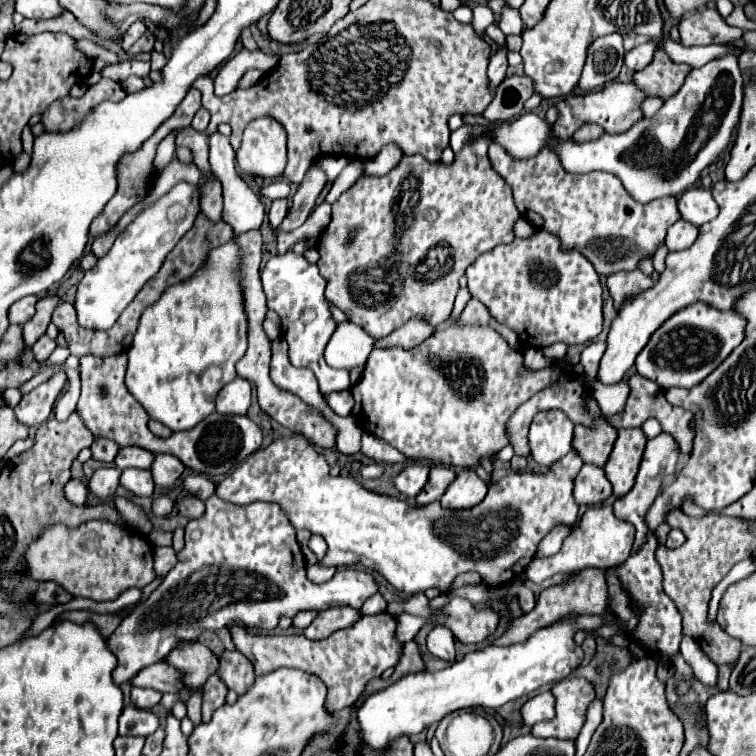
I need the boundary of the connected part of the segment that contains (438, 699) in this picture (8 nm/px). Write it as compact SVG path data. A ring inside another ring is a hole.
M563 616L553 622L553 626L541 628L531 634L525 642L513 646L485 646L467 654L461 662L439 670L439 672L419 672L401 678L397 684L371 694L357 718L361 734L369 748L385 750L391 740L399 736L417 736L431 724L439 724L447 714L461 708L501 708L503 704L527 696L547 682L559 682L567 678L583 660L581 646L575 644L573 636L579 630L591 630L604 623L603 616Z

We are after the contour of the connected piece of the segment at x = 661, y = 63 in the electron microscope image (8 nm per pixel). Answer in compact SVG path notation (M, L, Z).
M657 46L653 62L635 74L635 84L647 96L661 96L667 100L679 92L689 72L691 72L689 64L673 64L673 60L669 60L665 50Z

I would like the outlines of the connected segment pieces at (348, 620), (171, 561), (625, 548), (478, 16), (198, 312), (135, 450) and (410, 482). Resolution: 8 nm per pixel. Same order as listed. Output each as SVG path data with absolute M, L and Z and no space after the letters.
M329 608L329 610L321 612L315 618L315 622L312 622L303 630L303 634L311 640L325 639L339 628L353 626L359 618L361 618L359 610L353 610L353 608Z
M171 546L154 547L153 561L156 577L165 577L177 562L176 552Z
M591 506L585 510L579 526L571 528L569 536L563 540L563 546L555 556L531 560L531 564L527 566L527 578L531 578L533 584L541 584L543 580L547 580L559 572L583 570L587 566L591 566L591 568L619 566L629 558L633 540L635 540L633 524L615 518L611 506Z
M479 4L473 9L472 26L476 34L483 38L486 29L493 23L494 14L485 4Z
M231 240L229 244L213 248L205 258L203 268L191 278L169 286L155 304L145 308L133 344L127 352L129 366L125 384L153 420L163 422L171 430L189 430L215 410L219 390L237 378L235 366L247 350L247 316L243 300L241 248Z
M129 446L129 448L121 448L117 458L115 458L115 466L117 468L149 468L153 464L153 452L139 448L139 446Z
M407 464L395 478L393 486L407 498L415 498L429 480L427 464Z

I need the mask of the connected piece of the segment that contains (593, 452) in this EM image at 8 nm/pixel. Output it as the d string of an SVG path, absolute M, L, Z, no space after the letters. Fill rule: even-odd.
M601 418L595 422L597 426L593 430L585 426L575 426L575 436L571 442L571 448L579 452L581 460L595 466L605 466L613 444L617 440L617 430L609 424L605 424Z

